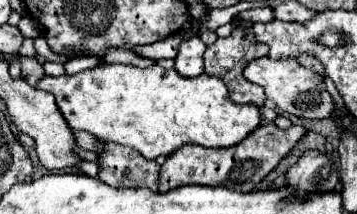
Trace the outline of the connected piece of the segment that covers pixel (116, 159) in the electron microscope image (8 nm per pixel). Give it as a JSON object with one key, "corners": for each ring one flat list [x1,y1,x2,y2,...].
{"corners":[[103,142,99,154,99,180,113,188,149,188,157,192,159,164,149,162,127,146]]}

